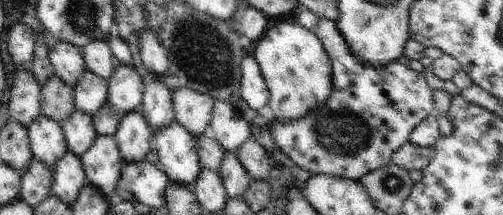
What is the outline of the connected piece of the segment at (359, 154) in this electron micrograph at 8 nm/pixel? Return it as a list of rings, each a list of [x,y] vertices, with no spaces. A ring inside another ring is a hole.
[[[320,19],[312,30],[319,38],[332,64],[333,92],[329,100],[309,112],[305,118],[291,122],[270,122],[269,132],[279,146],[297,166],[312,175],[327,174],[339,178],[360,181],[368,172],[383,168],[392,162],[393,153],[409,140],[409,134],[429,113],[435,112],[433,93],[423,73],[414,71],[401,63],[392,62],[379,68],[365,64],[361,58],[349,52],[344,36],[333,20]]]

